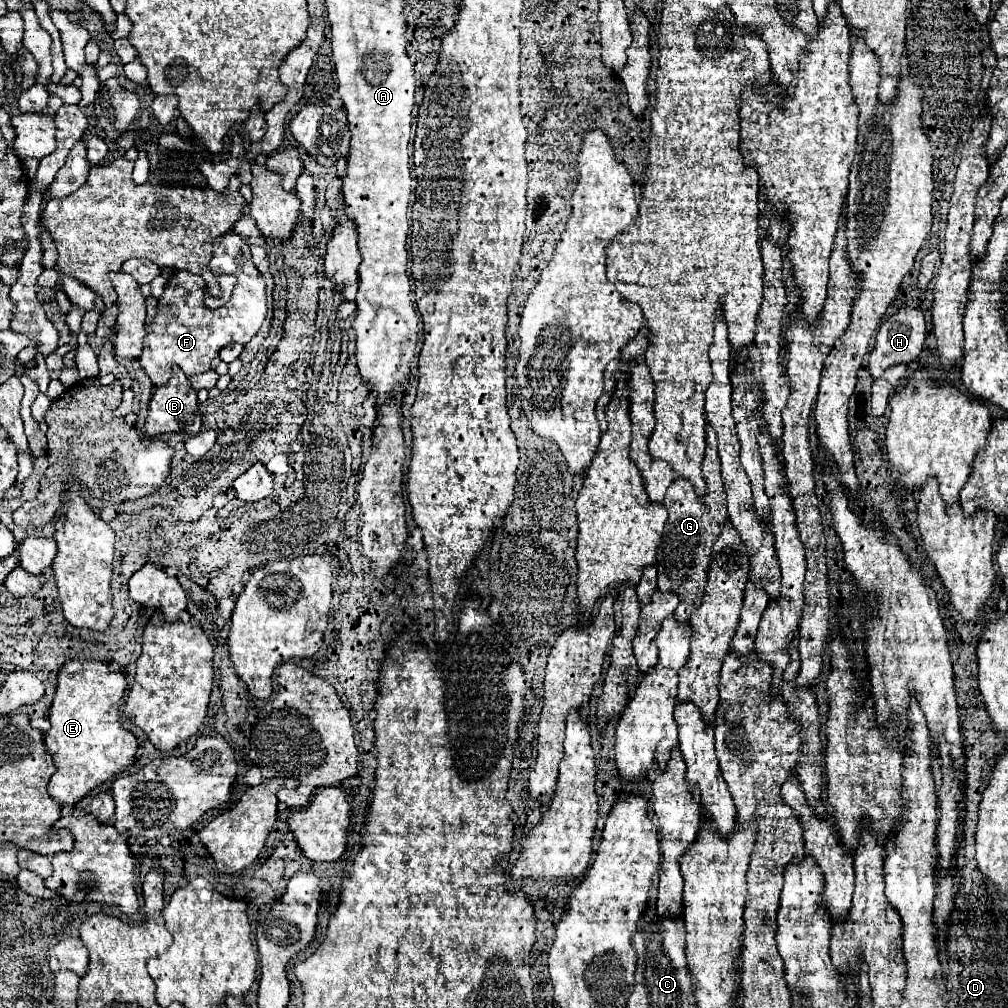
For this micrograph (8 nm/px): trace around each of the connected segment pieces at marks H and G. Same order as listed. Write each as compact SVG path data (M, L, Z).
M900 309L878 329L868 369L878 379L888 367L918 361L926 341L926 323L920 309Z
M706 427L706 455L702 463L702 473L708 485L708 491L704 497L698 497L694 493L692 483L686 479L676 479L664 497L664 505L668 509L668 521L662 533L662 541L658 545L658 591L668 591L678 595L680 605L676 607L676 621L686 623L692 613L698 611L704 597L704 585L708 579L708 567L710 567L710 555L712 545L718 539L718 535L724 529L724 523L728 521L726 515L726 491L724 481L720 475L720 459L716 449L716 435L712 427Z

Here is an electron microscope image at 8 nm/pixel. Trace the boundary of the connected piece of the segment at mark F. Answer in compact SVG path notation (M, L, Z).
M234 231L222 235L222 239L216 237L210 271L214 275L234 275L238 279L230 301L218 309L208 309L204 305L205 282L201 276L180 269L170 273L168 285L156 305L156 317L146 323L144 351L138 359L154 385L164 385L170 379L174 363L188 377L206 373L210 369L210 361L220 353L220 349L232 343L246 345L266 317L266 285L262 285L262 275L252 263L250 245L244 237Z

